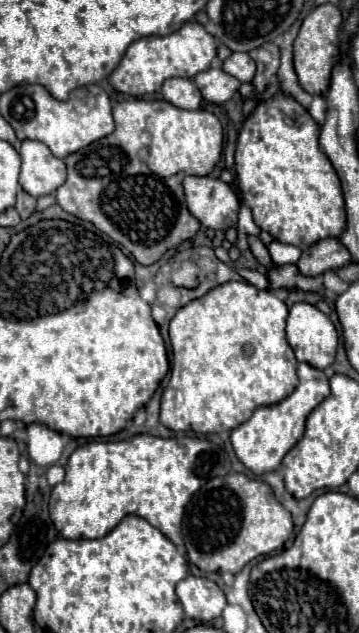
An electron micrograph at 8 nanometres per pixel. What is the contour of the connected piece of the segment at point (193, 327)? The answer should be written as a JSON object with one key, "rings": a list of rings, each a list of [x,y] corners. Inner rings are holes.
{"rings":[[[226,282],[226,284],[216,286],[214,290],[210,290],[206,296],[202,296],[198,300],[192,300],[186,306],[182,306],[174,314],[174,318],[170,320],[170,344],[172,344],[172,358],[174,360],[172,360],[172,372],[170,372],[168,386],[162,392],[160,422],[166,428],[174,430],[174,432],[188,432],[188,430],[192,430],[192,432],[198,432],[198,434],[220,434],[224,430],[234,430],[238,424],[248,420],[254,408],[266,406],[266,404],[276,404],[282,398],[286,398],[298,384],[298,378],[296,378],[298,360],[296,360],[290,344],[286,342],[286,334],[284,334],[286,316],[288,316],[288,308],[286,308],[286,304],[280,298],[276,298],[270,290],[258,290],[256,286],[252,286],[248,282]]]}

